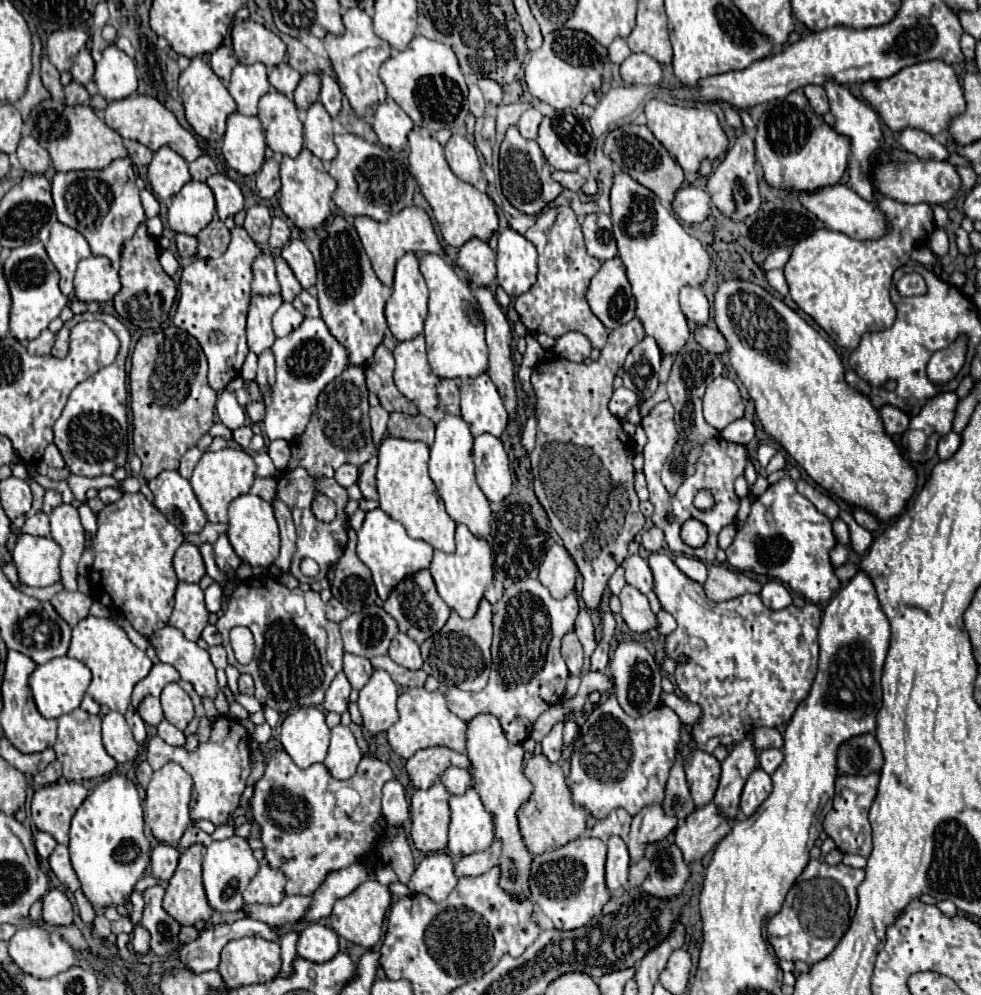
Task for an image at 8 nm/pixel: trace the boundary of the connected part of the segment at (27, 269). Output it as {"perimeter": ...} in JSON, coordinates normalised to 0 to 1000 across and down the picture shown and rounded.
{"perimeter":[[[32,244],[25,248],[17,248],[11,252],[9,260],[3,264],[3,272],[11,290],[11,337],[19,343],[36,341],[48,327],[60,319],[62,311],[70,305],[68,298],[60,290],[60,276],[58,270],[52,266],[48,252],[42,244]]]}

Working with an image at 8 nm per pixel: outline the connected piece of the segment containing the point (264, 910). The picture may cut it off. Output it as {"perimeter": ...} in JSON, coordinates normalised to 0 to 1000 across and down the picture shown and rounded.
{"perimeter":[[[299,899],[299,902],[288,902],[284,910],[248,910],[246,914],[250,916],[252,922],[280,932],[280,930],[291,930],[291,928],[293,930],[303,928],[313,916],[315,908],[317,908],[317,902]]]}

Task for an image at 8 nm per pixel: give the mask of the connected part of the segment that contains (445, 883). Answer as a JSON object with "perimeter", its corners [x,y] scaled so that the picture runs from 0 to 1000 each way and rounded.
{"perimeter":[[[456,855],[435,859],[427,867],[427,871],[421,877],[419,885],[415,887],[415,891],[421,897],[431,897],[431,899],[439,902],[441,906],[452,906],[466,889],[462,871],[464,871],[464,865]]]}

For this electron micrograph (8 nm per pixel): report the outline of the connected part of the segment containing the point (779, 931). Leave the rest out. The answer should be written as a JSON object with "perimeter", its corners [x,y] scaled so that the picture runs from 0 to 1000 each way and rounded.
{"perimeter":[[[827,863],[806,891],[798,914],[782,930],[782,944],[792,962],[802,966],[819,966],[823,970],[831,970],[841,964],[865,934],[867,922],[874,914],[874,891],[880,883],[880,873],[861,871],[859,867],[843,869],[841,865]]]}

